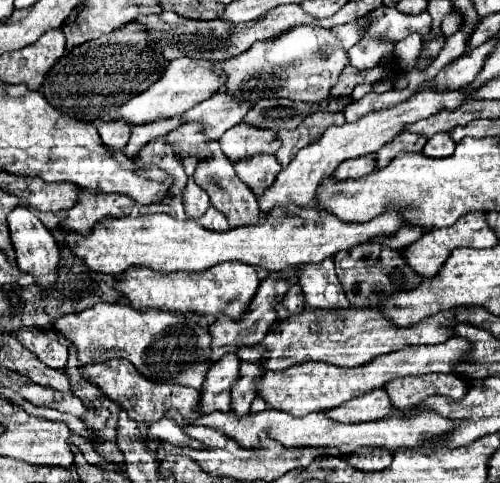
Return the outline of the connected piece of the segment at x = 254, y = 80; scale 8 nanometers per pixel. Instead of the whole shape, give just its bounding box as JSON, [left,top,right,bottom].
[215,24,349,104]

